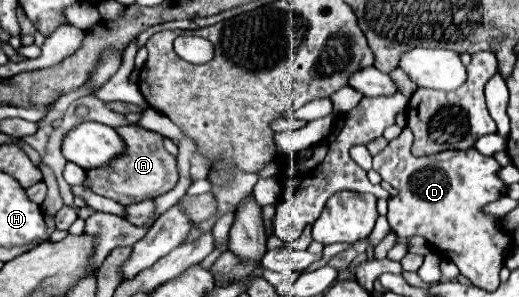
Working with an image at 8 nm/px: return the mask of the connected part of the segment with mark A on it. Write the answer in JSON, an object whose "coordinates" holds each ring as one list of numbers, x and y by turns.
{"coordinates":[[127,124,117,128,119,136,123,136,127,150,121,158,117,158,117,164,107,164,103,168,93,168,87,172,89,176,89,188,105,198,111,198,123,206,157,198,165,192,169,192,177,182,177,164,175,158,165,150,163,140,165,136,147,130,139,124]]}

